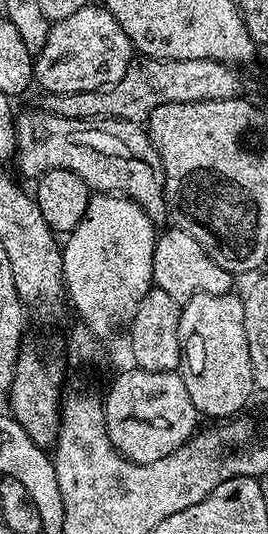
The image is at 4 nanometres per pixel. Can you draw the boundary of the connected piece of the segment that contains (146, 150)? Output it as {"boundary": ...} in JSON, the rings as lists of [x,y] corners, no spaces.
{"boundary":[[[37,111],[26,113],[17,118],[18,152],[16,162],[18,169],[26,177],[37,179],[48,171],[63,169],[72,171],[84,179],[84,183],[95,194],[117,195],[136,202],[150,220],[161,223],[167,220],[166,188],[164,187],[164,171],[160,163],[160,155],[150,141],[149,132],[136,121],[85,121],[84,119],[68,119],[55,113]]]}

